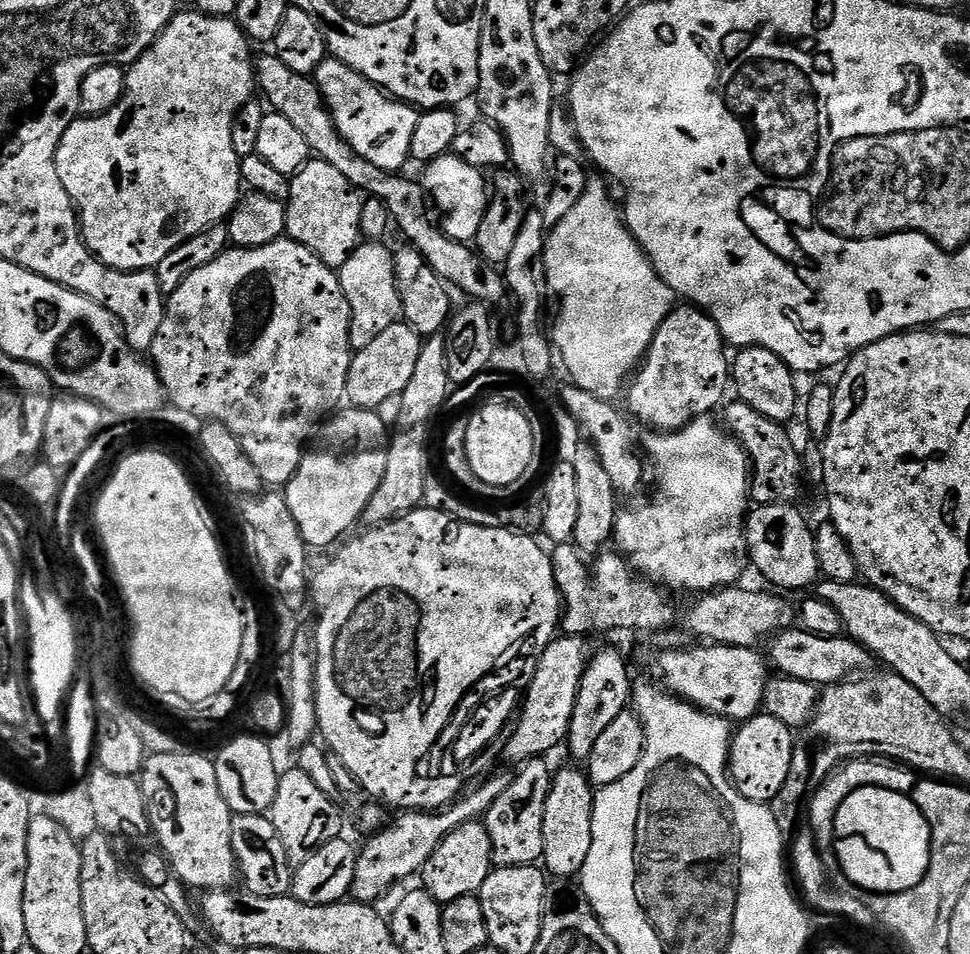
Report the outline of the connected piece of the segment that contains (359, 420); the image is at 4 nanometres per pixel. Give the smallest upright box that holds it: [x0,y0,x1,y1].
[282,407,386,550]

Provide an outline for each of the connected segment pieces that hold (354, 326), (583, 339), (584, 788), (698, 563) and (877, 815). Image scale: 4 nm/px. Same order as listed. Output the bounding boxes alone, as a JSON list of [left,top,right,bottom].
[[338,242,401,350],[544,179,678,401],[542,768,594,878],[615,418,750,594],[834,786,933,894]]

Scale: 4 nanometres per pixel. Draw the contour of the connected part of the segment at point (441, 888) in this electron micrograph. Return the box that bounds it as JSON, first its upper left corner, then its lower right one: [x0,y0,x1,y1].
[422,822,493,906]

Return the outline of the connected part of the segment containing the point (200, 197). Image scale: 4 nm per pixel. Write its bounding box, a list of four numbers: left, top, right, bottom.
[56,10,257,272]

